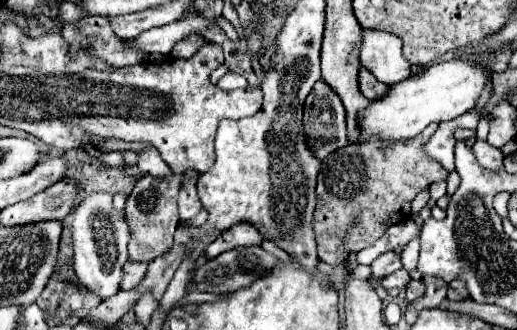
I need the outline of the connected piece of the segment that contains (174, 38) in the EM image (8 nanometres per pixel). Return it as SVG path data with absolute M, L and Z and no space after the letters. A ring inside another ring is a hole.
M195 18L195 20L177 20L173 24L165 24L161 28L149 28L141 32L141 36L127 40L129 48L139 48L145 54L169 54L173 44L185 38L187 34L201 34L207 26L207 20Z

